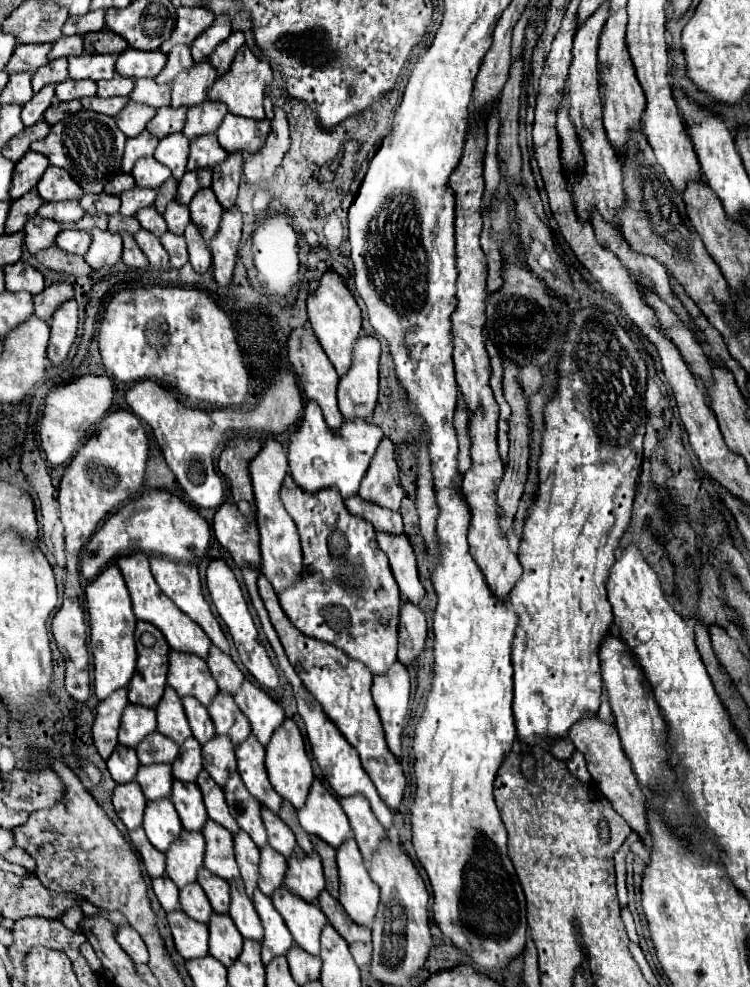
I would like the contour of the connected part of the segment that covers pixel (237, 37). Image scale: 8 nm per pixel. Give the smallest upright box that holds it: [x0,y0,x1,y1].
[210,32,244,74]

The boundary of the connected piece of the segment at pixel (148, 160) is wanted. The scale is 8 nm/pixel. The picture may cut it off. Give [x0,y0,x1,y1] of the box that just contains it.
[132,156,170,188]

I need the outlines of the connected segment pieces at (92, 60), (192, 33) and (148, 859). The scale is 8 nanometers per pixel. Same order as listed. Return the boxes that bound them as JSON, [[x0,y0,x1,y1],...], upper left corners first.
[[68,54,116,82],[160,8,214,52],[130,828,166,878]]

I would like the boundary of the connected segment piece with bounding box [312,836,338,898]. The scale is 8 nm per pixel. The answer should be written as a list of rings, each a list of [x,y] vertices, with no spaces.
[[[312,836],[312,844],[316,848],[316,852],[322,858],[324,864],[324,876],[326,876],[326,890],[338,898],[338,870],[336,870],[336,850],[332,846],[328,846],[322,838]]]

